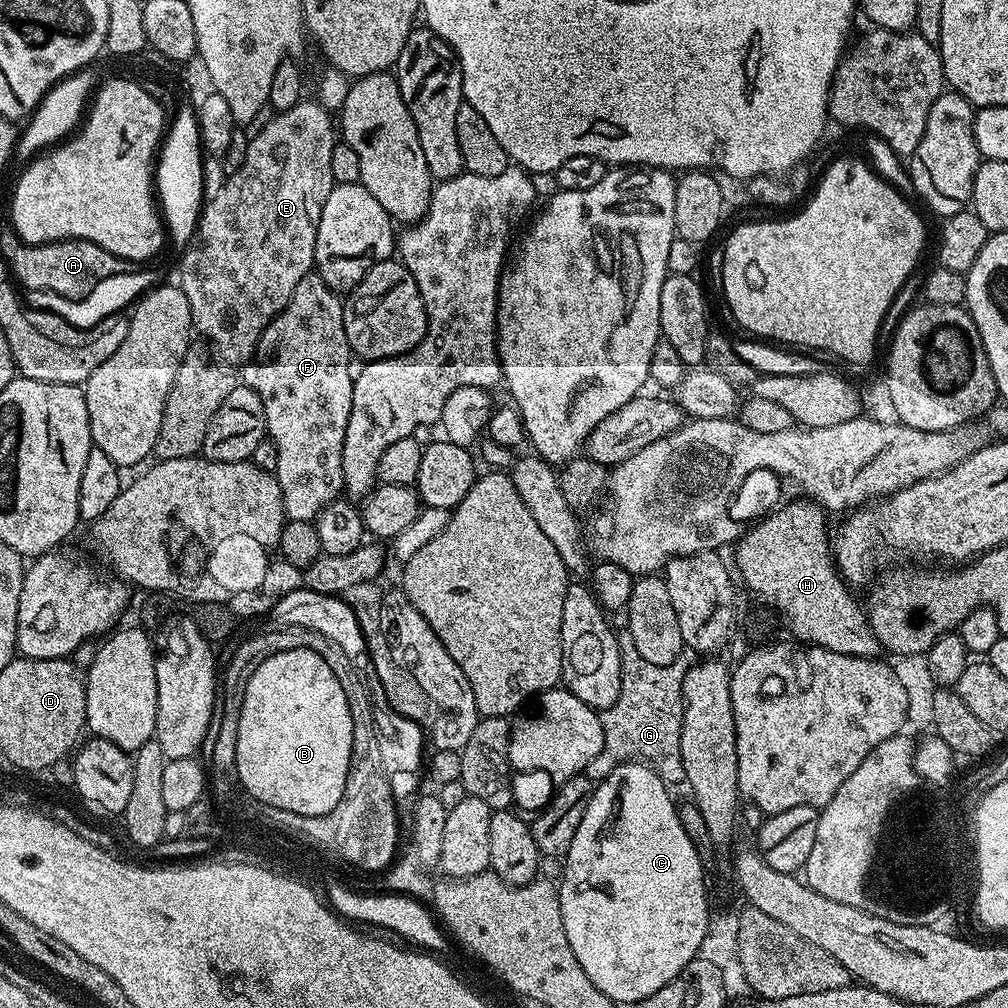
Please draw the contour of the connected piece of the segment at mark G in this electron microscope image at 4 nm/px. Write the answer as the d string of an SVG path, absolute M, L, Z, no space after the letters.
M626 630L616 632L620 647L620 693L614 706L603 709L604 745L586 769L594 782L604 780L620 764L647 762L669 786L683 785L686 766L682 762L682 714L684 713L684 675L697 663L697 653L684 648L674 662L666 666L654 666L646 662L634 646L634 638Z

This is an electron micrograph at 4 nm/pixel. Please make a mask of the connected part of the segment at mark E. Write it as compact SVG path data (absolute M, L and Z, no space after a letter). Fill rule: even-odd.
M301 99L300 103L295 104L290 110L275 113L271 118L272 121L261 130L257 136L253 135L248 142L246 158L238 170L227 177L228 181L217 190L216 193L207 197L206 203L200 210L200 222L196 226L196 235L194 243L187 249L188 252L180 260L180 280L178 286L186 294L186 302L190 302L192 311L192 327L197 333L200 332L209 340L211 351L225 365L243 366L251 360L252 355L256 353L256 344L260 341L260 336L266 330L268 323L280 313L290 302L294 294L294 286L302 282L304 276L313 271L316 262L316 235L318 234L318 222L322 214L322 206L326 198L330 198L330 190L334 187L334 181L330 174L330 154L334 154L334 146L338 143L338 132L334 127L334 120L330 117L329 109L315 99Z

